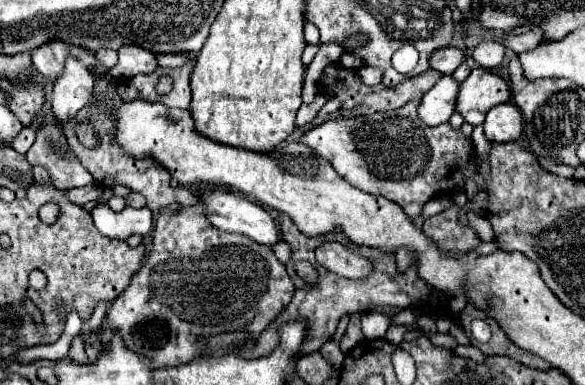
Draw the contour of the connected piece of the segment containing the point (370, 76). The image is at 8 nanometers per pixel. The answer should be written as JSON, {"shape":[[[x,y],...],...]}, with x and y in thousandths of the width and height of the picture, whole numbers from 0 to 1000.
{"shape":[[[621,171],[610,182],[610,190],[627,223],[639,223],[653,213],[653,184],[648,179]]]}

